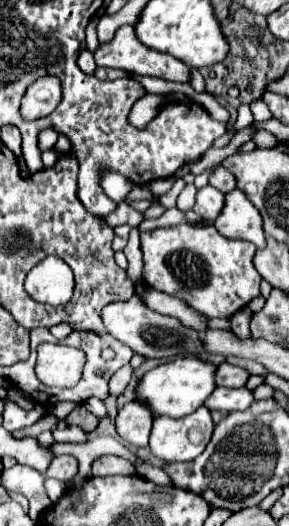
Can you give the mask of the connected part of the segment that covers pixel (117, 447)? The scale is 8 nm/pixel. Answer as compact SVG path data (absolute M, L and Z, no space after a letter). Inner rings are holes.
M99 436L99 438L93 438L93 440L83 443L56 442L51 448L55 448L55 454L70 454L79 460L78 473L72 480L72 485L76 488L81 488L87 482L87 478L91 478L91 464L99 456L115 454L115 456L125 456L131 462L135 460L135 454L115 438L101 438Z

